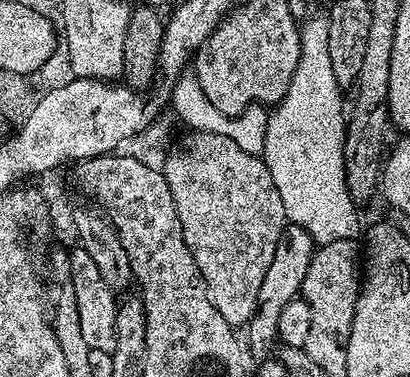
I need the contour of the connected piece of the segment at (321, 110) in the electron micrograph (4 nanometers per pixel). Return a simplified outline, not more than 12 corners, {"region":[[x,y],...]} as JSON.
{"region":[[329,20],[299,27],[263,158],[314,244],[351,203]]}

